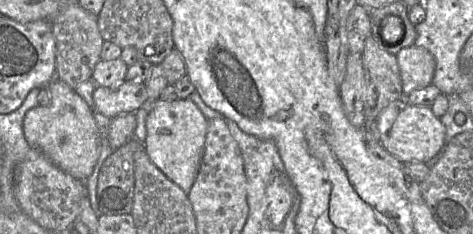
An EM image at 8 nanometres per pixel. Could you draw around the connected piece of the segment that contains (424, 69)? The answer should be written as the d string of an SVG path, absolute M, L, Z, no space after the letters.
M412 45L396 55L405 95L431 85L435 72L435 58L424 47Z

